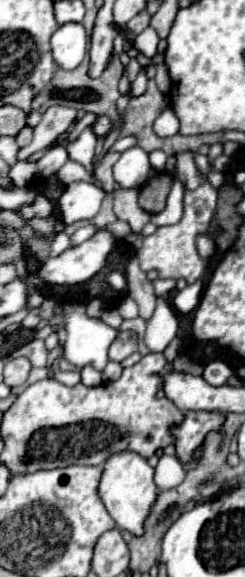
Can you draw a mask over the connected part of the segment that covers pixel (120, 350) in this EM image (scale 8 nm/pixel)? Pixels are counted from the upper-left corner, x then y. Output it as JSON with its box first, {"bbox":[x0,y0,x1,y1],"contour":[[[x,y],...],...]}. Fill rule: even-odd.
{"bbox":[110,332,138,362],"contour":[[[118,332],[118,338],[110,346],[110,360],[122,362],[126,356],[136,352],[138,338],[134,332]]]}

